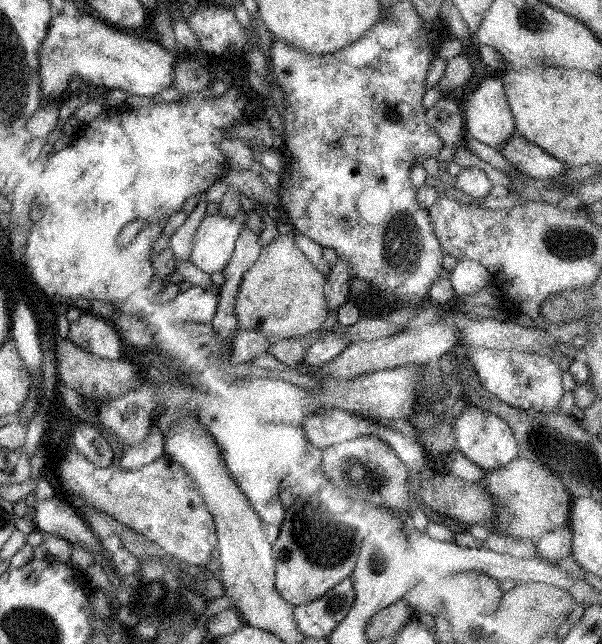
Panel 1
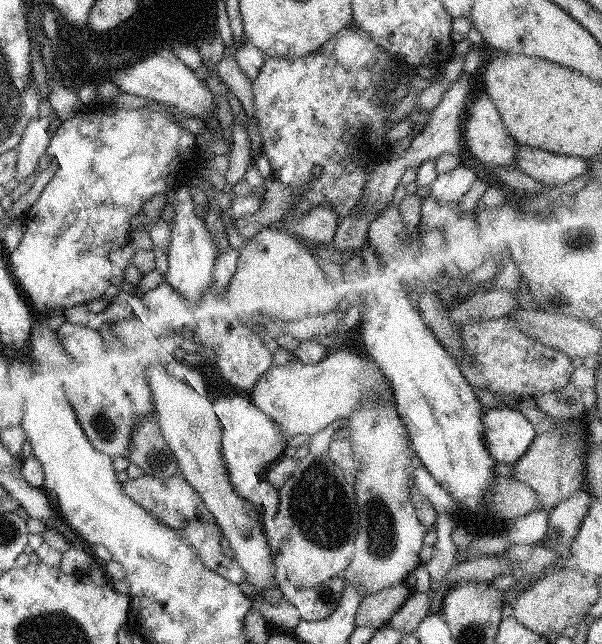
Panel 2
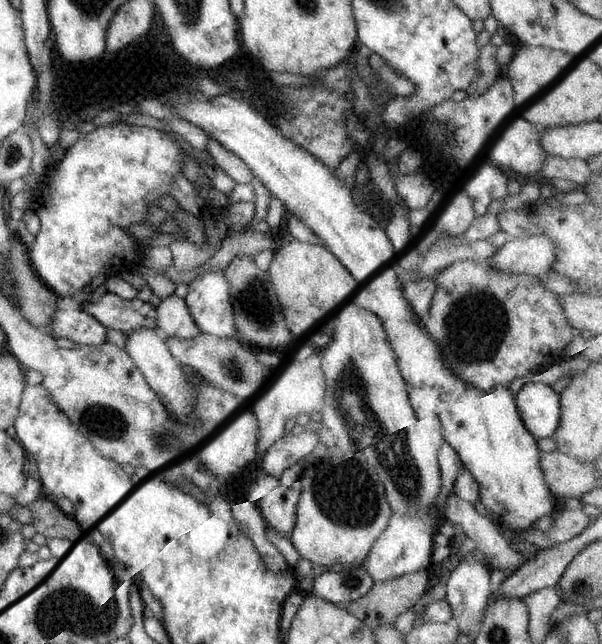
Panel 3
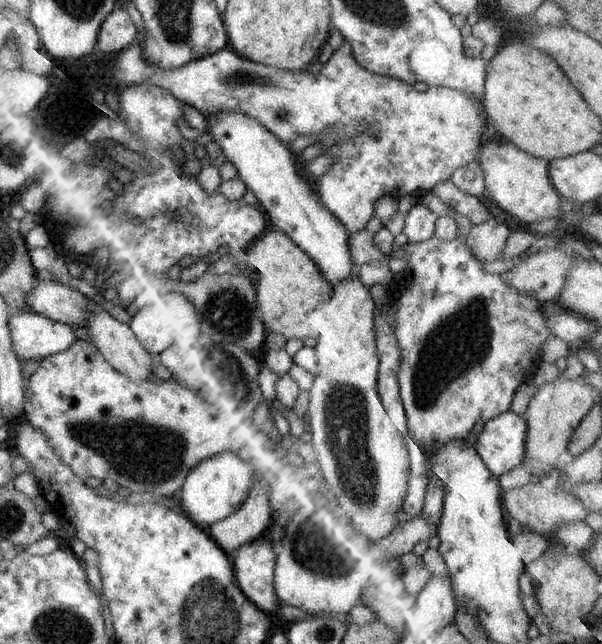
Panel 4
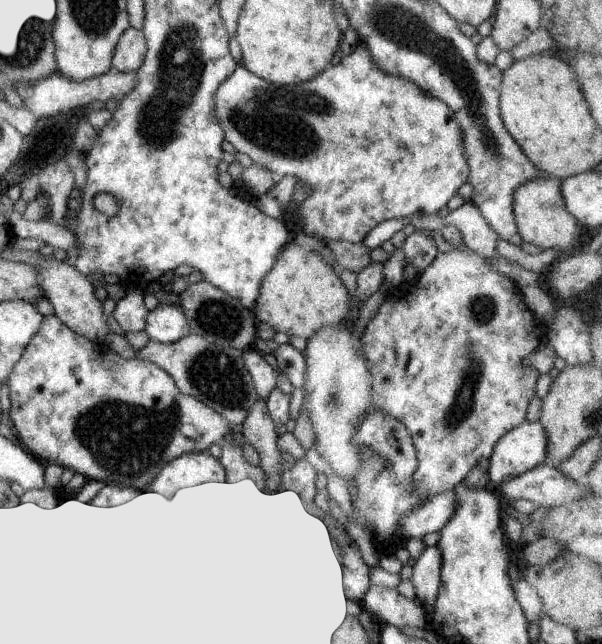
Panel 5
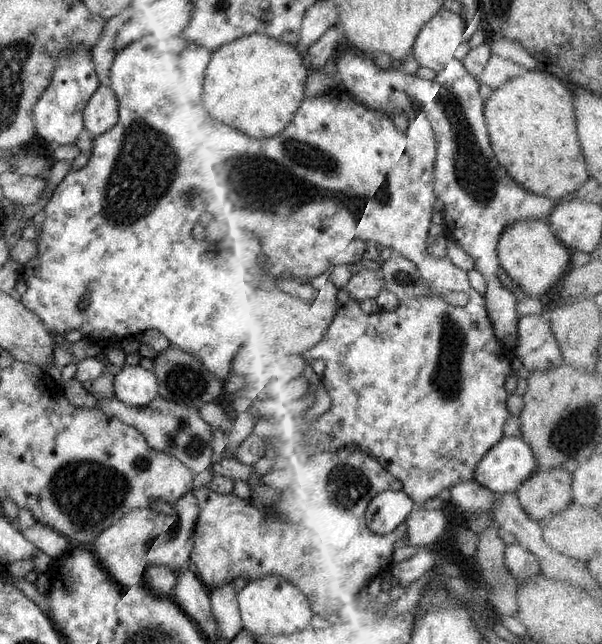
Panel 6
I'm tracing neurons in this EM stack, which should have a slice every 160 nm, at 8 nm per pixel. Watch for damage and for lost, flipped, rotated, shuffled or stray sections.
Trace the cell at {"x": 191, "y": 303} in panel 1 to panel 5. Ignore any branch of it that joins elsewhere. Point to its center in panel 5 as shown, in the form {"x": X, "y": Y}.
{"x": 131, "y": 313}

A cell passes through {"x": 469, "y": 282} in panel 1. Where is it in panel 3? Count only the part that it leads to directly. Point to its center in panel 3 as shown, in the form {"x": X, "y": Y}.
{"x": 456, "y": 214}

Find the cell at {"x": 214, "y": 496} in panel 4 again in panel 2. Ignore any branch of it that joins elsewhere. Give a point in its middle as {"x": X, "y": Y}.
{"x": 248, "y": 442}

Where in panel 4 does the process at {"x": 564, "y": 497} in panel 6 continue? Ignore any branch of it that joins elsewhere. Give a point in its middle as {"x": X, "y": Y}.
{"x": 591, "y": 427}

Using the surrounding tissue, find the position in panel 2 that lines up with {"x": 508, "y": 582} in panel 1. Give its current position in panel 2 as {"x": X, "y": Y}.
{"x": 514, "y": 572}

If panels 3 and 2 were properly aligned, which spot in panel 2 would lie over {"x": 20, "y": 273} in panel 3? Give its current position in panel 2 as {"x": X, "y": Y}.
{"x": 4, "y": 278}

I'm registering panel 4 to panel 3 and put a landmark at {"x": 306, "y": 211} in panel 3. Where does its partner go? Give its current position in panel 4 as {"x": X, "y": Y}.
{"x": 279, "y": 201}

